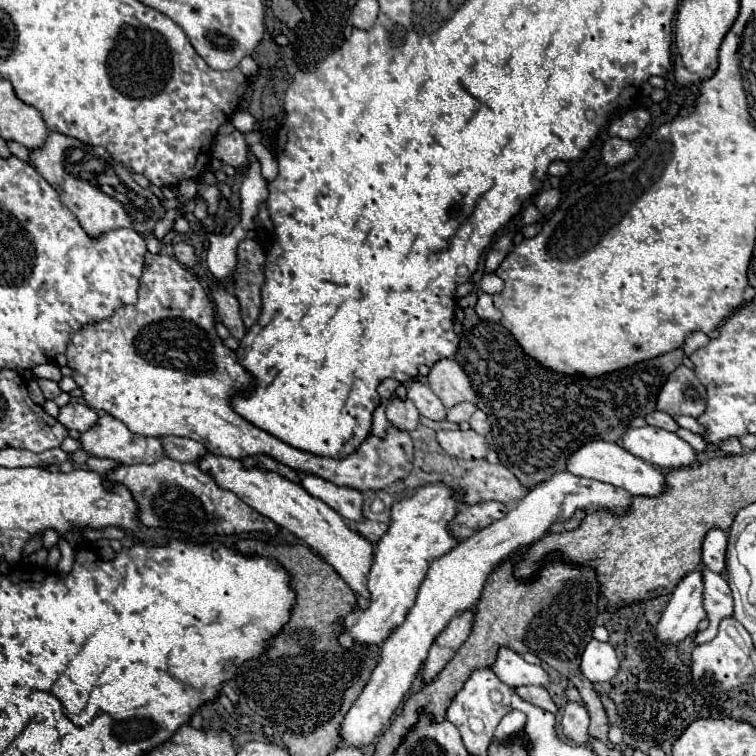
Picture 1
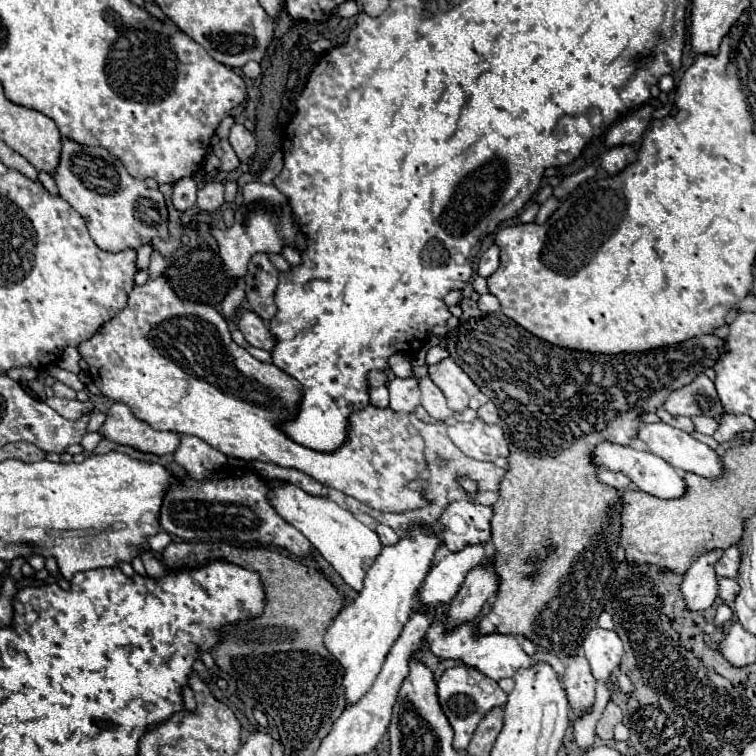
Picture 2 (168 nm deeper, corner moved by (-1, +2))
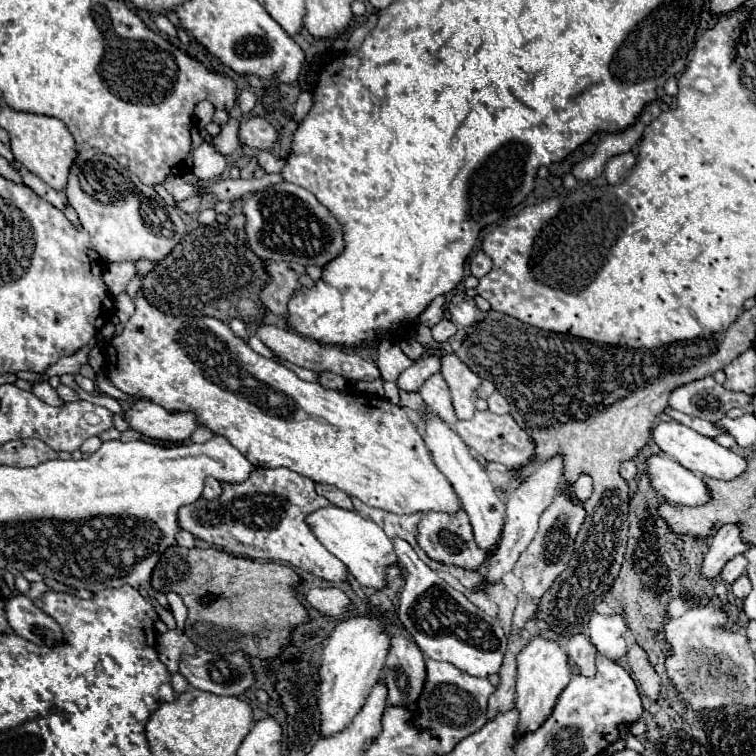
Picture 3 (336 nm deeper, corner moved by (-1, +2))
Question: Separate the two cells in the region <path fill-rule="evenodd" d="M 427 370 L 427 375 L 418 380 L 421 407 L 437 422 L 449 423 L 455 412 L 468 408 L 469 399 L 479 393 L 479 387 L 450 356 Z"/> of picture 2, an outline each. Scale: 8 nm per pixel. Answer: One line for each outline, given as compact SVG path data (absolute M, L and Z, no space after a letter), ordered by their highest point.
M450 356L438 364L429 365L427 370L427 376L444 393L448 407L454 412L467 409L469 399L479 393L479 387Z
M425 375L418 380L418 389L421 393L421 407L430 417L437 422L449 423L452 421L455 412L448 407L444 393L432 383L429 376Z

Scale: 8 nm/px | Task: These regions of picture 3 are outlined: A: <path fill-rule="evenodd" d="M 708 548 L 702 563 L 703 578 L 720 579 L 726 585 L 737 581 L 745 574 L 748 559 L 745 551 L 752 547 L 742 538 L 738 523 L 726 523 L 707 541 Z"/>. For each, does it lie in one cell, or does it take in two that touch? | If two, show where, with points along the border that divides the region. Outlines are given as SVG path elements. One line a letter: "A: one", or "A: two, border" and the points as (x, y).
A: two, border (743, 554), (736, 554), (719, 571), (719, 576)

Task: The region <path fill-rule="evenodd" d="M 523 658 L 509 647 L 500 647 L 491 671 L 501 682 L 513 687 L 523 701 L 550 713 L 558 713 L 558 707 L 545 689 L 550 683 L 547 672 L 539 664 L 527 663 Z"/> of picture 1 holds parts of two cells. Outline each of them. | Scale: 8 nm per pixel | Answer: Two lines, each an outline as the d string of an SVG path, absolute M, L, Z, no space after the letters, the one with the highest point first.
M500 647L491 671L501 682L513 688L526 685L545 688L550 683L547 672L539 664L527 663L523 658L509 647Z
M526 685L515 687L515 693L518 697L521 697L523 701L527 701L531 705L542 707L545 711L556 714L558 713L558 707L555 705L550 697L550 693L542 686Z

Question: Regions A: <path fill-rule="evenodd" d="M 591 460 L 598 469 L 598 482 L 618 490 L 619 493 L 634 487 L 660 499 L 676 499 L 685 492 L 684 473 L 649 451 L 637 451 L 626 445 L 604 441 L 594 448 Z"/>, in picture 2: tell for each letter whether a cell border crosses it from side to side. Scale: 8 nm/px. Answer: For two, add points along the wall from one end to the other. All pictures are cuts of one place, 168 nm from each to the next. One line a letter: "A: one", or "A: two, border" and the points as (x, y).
A: two, border (598, 470), (607, 469), (623, 474), (632, 486)

